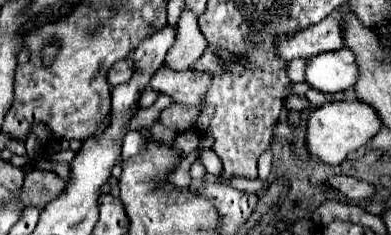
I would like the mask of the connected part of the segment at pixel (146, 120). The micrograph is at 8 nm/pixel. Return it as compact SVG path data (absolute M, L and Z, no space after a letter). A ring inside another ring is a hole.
M163 95L163 99L161 99L161 101L156 101L149 108L144 109L137 104L137 115L134 115L133 119L131 119L129 127L127 127L127 131L140 130L141 128L152 126L157 121L161 111L173 103L175 103L175 101L172 97Z

